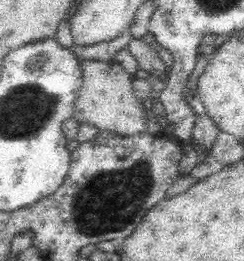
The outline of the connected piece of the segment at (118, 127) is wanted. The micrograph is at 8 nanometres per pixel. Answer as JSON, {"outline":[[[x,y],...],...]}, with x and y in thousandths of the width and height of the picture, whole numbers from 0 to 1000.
{"outline":[[[357,226],[324,241],[336,314],[299,391],[299,444],[324,475],[393,483],[418,506],[475,510],[496,525],[578,513],[602,483],[590,368],[553,352],[541,307],[496,249],[471,234],[426,238]]]}

